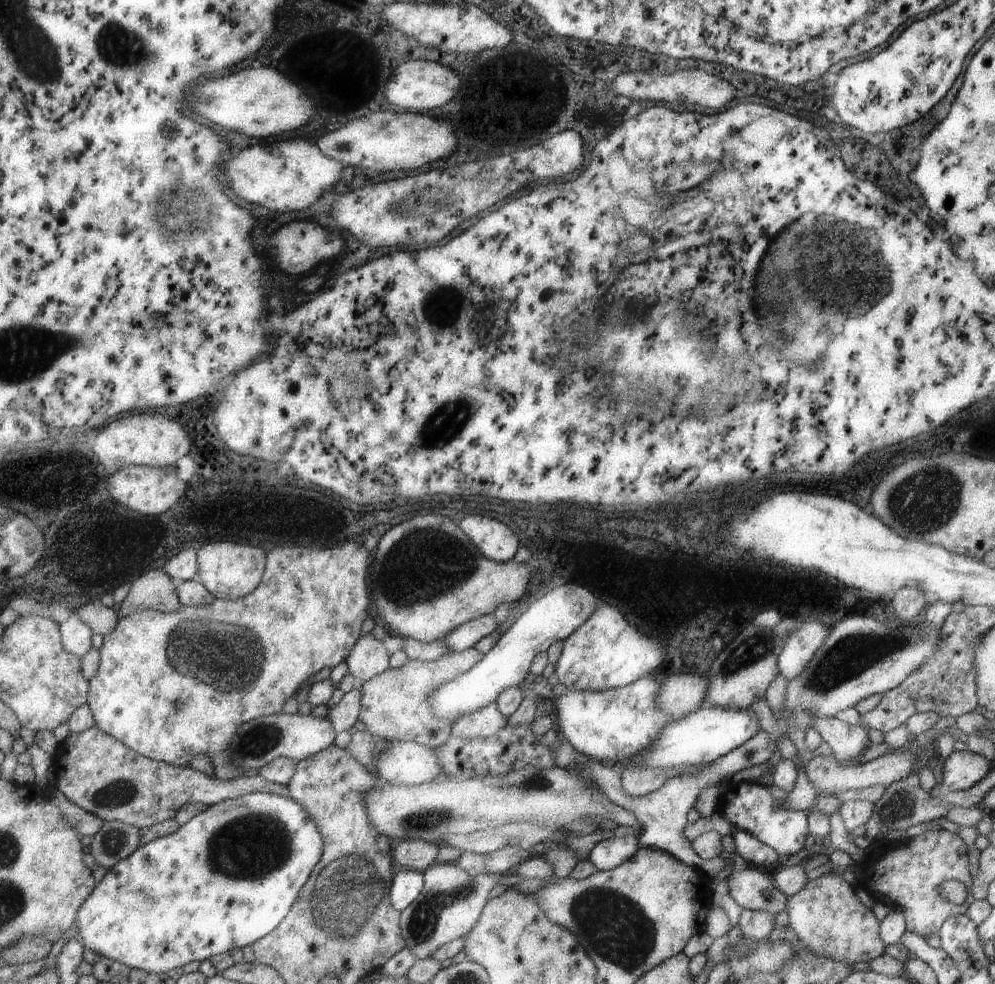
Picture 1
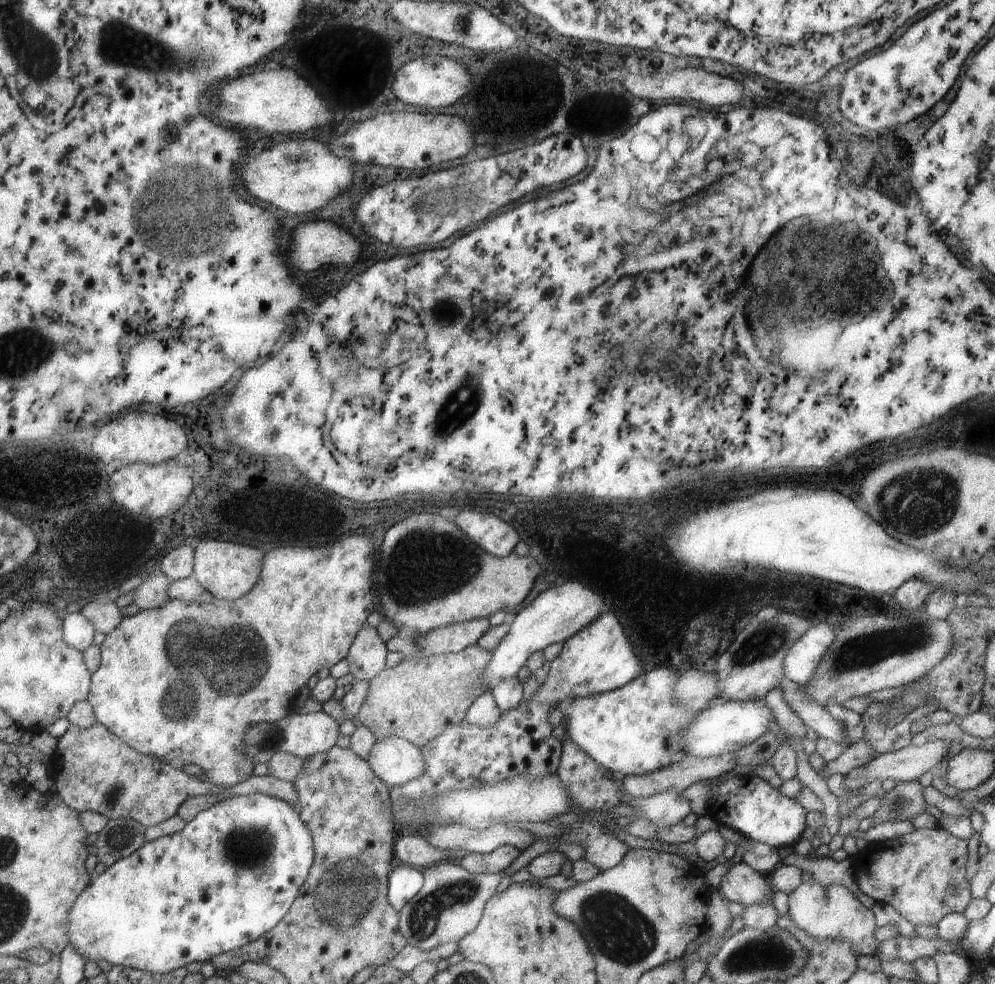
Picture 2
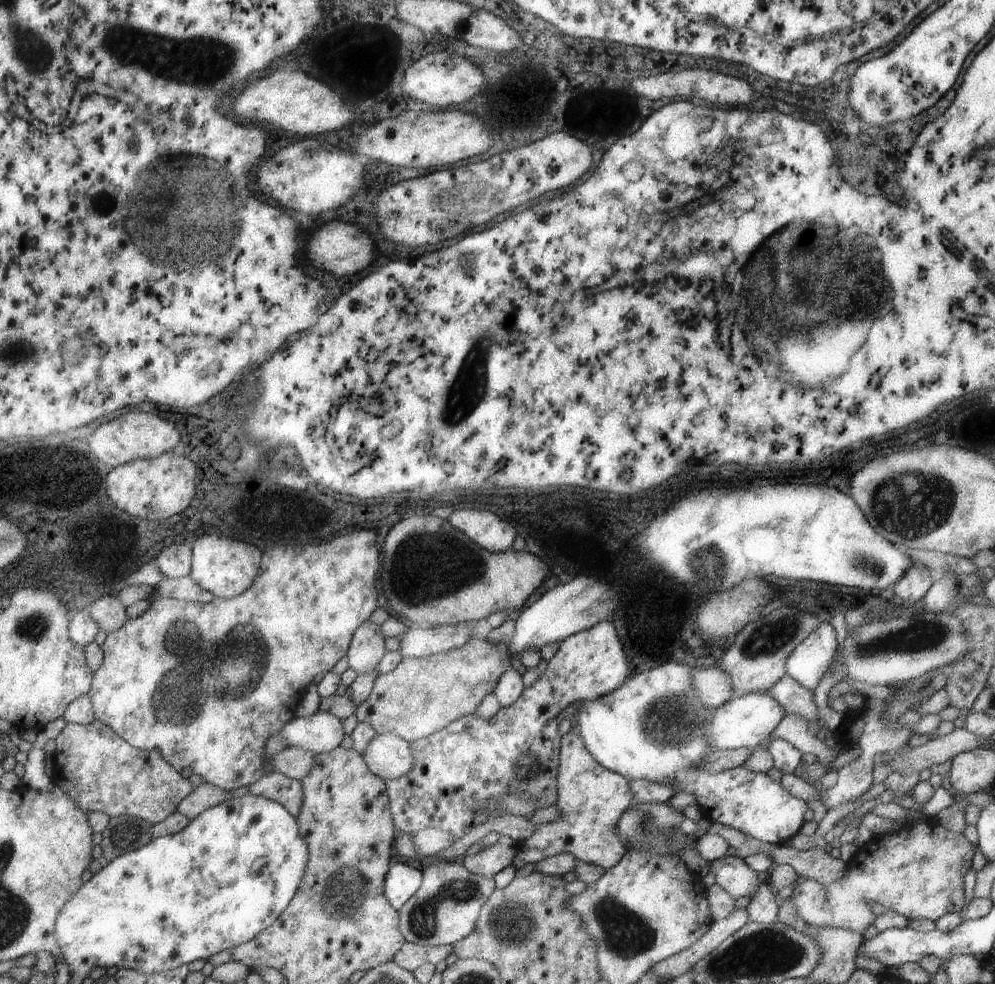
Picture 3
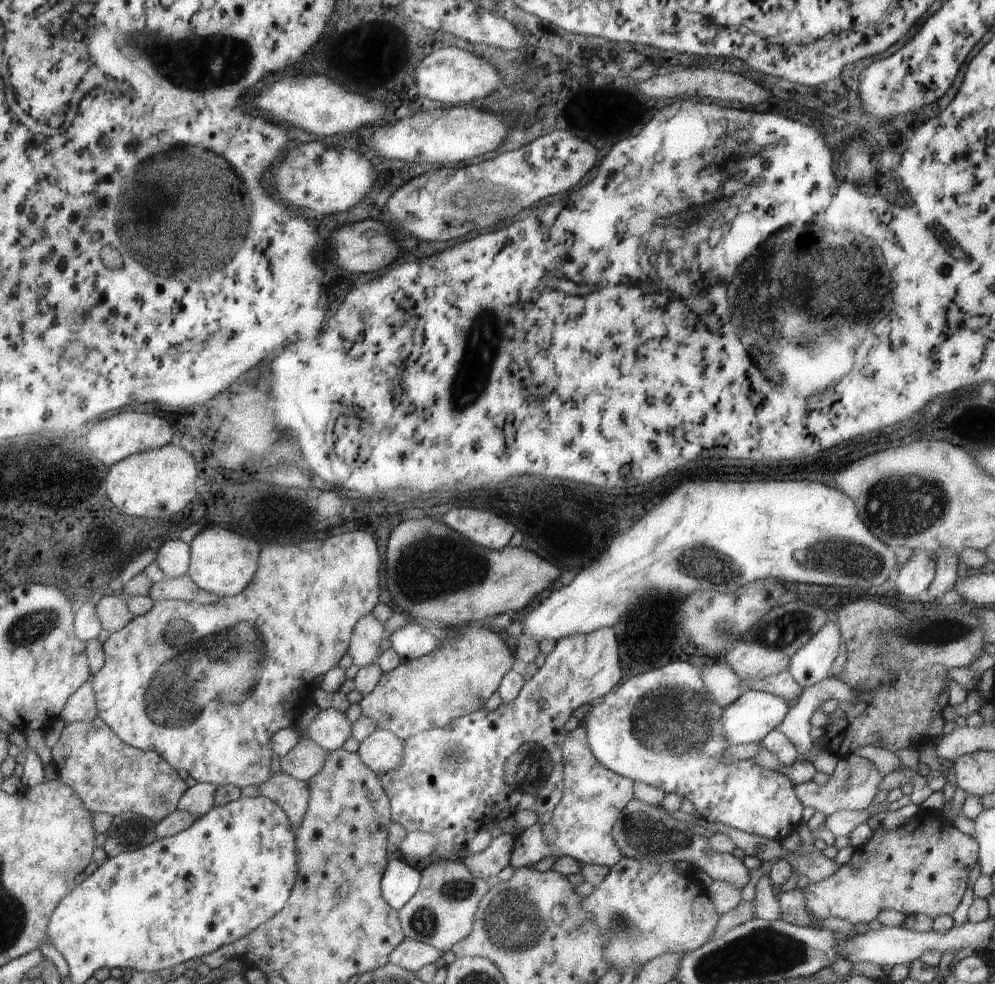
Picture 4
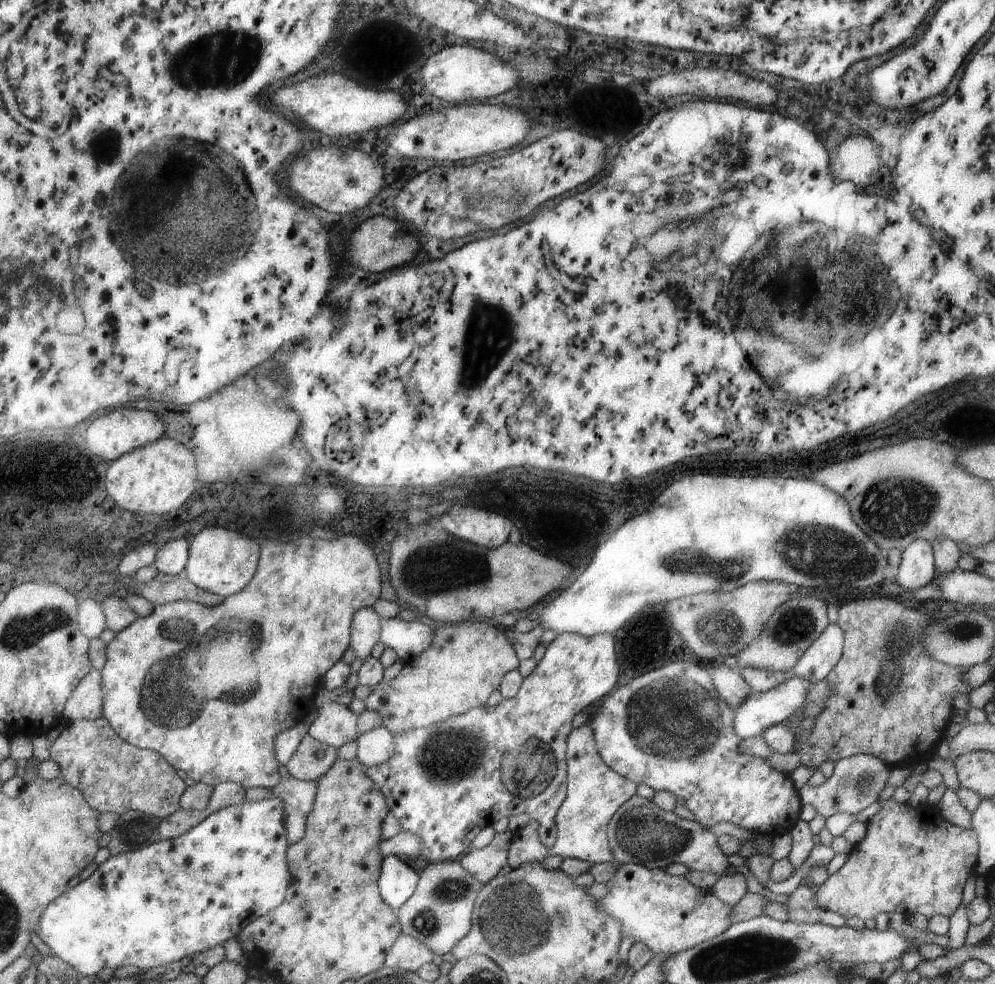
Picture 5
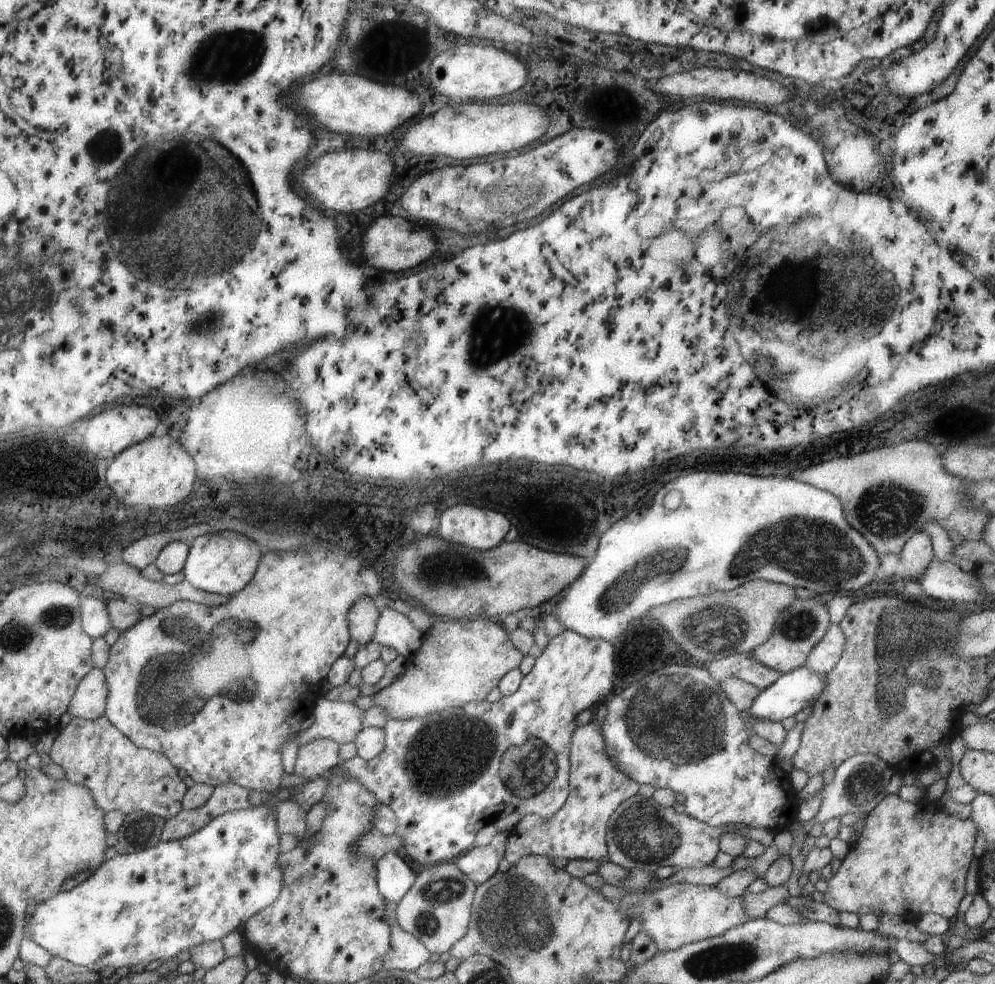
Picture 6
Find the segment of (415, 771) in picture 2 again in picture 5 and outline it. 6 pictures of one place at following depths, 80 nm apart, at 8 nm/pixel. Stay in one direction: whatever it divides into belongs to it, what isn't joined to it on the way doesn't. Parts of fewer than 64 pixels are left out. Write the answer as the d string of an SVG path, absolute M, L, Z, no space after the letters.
M383 726L362 732L354 741L357 745L355 757L365 767L385 762L394 752L392 734Z

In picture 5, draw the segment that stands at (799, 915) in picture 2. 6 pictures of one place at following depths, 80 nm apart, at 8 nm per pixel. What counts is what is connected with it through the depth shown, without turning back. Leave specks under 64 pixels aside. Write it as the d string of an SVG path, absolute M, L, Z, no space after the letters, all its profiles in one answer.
M891 798L879 802L878 812L865 825L861 842L850 848L843 866L817 887L816 903L843 918L856 916L863 921L875 918L879 912L900 912L906 917L919 912L927 919L933 915L949 918L961 904L961 891L976 866L978 842L972 827L961 828L945 820L938 805L923 802L911 806Z

